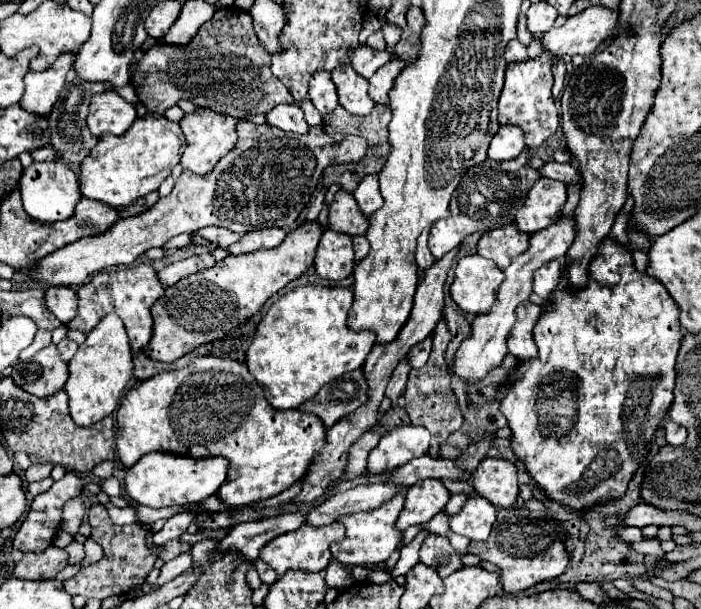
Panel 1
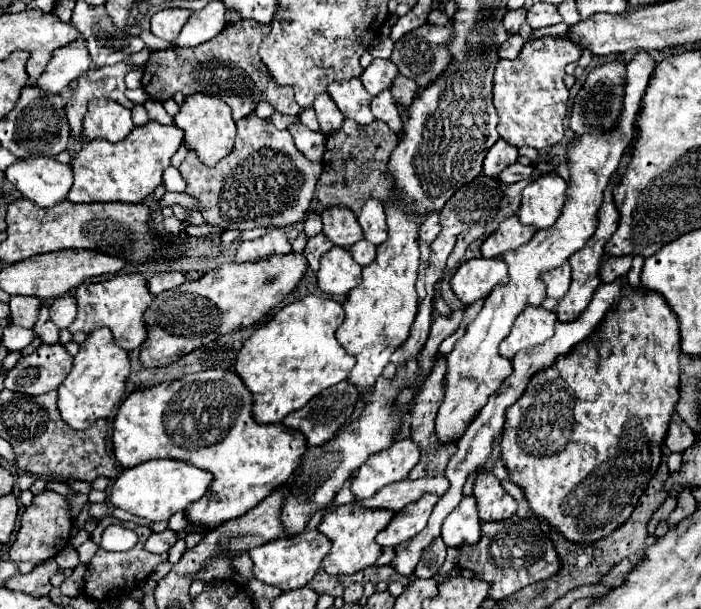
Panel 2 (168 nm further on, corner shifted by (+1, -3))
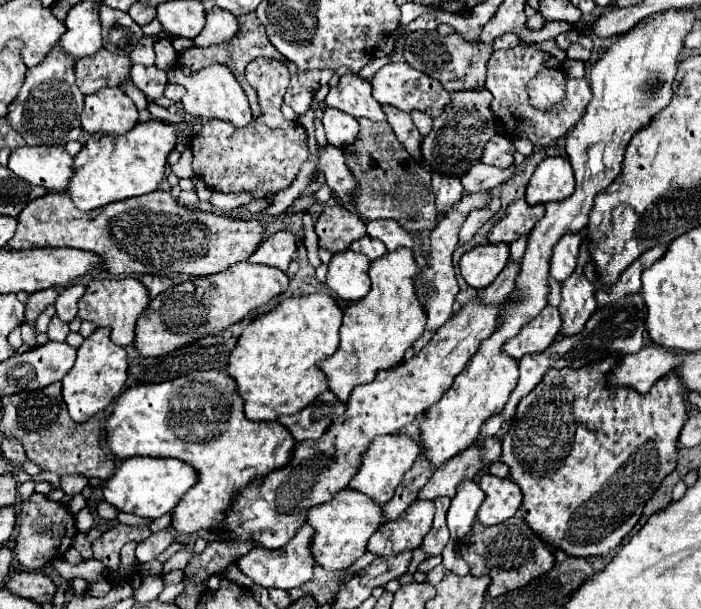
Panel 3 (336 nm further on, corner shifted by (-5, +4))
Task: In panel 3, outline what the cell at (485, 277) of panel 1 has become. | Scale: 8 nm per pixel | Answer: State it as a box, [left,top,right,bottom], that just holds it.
[459,243,509,289]

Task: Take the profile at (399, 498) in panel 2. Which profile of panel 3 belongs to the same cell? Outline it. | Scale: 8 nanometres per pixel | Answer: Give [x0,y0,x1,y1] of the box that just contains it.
[419,437,501,499]

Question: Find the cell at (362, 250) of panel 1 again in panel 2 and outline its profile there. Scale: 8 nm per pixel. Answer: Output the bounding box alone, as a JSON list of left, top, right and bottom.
[349,240,375,266]

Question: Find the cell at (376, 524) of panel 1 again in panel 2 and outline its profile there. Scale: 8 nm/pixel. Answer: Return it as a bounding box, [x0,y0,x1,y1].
[319,504,395,574]

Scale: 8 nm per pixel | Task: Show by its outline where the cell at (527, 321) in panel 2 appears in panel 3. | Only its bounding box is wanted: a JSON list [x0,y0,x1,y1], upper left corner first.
[503,305,561,359]

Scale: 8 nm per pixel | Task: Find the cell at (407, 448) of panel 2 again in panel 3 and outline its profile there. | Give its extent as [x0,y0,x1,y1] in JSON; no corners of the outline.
[349,435,419,505]

